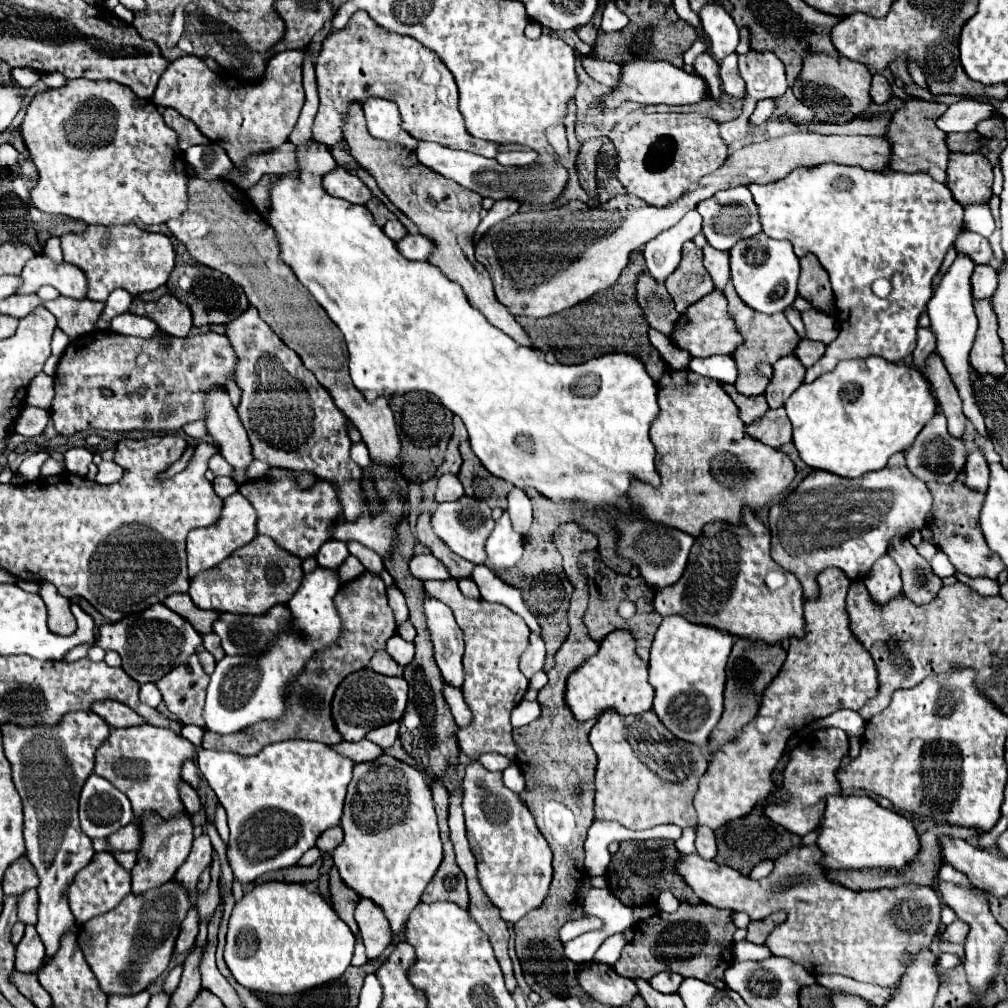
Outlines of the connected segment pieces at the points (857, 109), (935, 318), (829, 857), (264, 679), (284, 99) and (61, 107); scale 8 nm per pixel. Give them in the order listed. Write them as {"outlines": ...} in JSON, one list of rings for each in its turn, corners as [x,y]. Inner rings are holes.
{"outlines":[[[[814,54],[806,56],[802,76],[794,82],[792,90],[800,102],[804,102],[814,110],[820,122],[848,124],[856,116],[864,114],[864,110],[868,110],[868,106],[872,104],[870,84],[872,84],[872,72],[864,64],[852,62],[844,56]]],[[[960,252],[958,258],[954,260],[954,264],[950,266],[950,270],[946,272],[946,276],[942,278],[940,286],[934,290],[930,302],[928,302],[928,316],[930,316],[930,328],[934,328],[934,332],[938,332],[938,354],[942,356],[958,392],[960,398],[964,402],[964,414],[968,420],[972,420],[972,424],[976,426],[976,430],[988,438],[986,426],[984,426],[984,418],[978,412],[978,406],[974,404],[974,396],[972,396],[972,388],[970,388],[970,348],[974,344],[976,338],[976,330],[978,330],[978,318],[974,314],[974,296],[972,296],[972,274],[974,274],[974,260]]],[[[830,796],[826,800],[824,820],[818,826],[818,846],[826,854],[824,864],[830,870],[864,870],[884,868],[902,870],[920,852],[920,836],[906,816],[880,806],[872,798],[858,796]]],[[[316,568],[308,572],[288,602],[292,614],[292,630],[288,628],[280,640],[274,642],[270,652],[248,658],[248,656],[224,656],[214,674],[210,676],[206,704],[204,704],[204,728],[216,734],[240,732],[258,720],[276,720],[284,712],[284,692],[294,674],[302,670],[306,660],[314,652],[328,648],[340,636],[340,616],[334,608],[334,596],[340,590],[342,580],[338,570]]],[[[280,52],[266,64],[260,80],[246,82],[238,76],[218,76],[210,72],[200,58],[182,56],[162,74],[152,102],[162,108],[172,106],[182,116],[190,118],[206,138],[218,142],[238,166],[246,156],[266,152],[284,144],[304,106],[302,88],[302,52]]],[[[78,78],[78,80],[66,80],[66,84],[60,86],[60,88],[48,88],[44,92],[38,92],[26,108],[26,116],[24,116],[24,122],[22,122],[22,138],[24,138],[26,148],[30,150],[30,156],[32,156],[32,162],[36,164],[36,168],[38,168],[38,174],[40,174],[38,184],[34,186],[30,196],[32,196],[32,204],[42,212],[64,214],[64,216],[70,216],[74,220],[80,220],[80,222],[86,222],[86,224],[98,224],[98,226],[122,226],[122,224],[136,224],[136,222],[150,226],[150,224],[162,224],[166,220],[178,218],[186,210],[188,176],[186,176],[184,156],[178,148],[176,132],[170,126],[164,124],[162,114],[156,110],[156,106],[150,100],[142,100],[142,98],[134,96],[134,92],[130,88],[126,88],[118,82],[112,82],[112,80],[94,82],[94,80]]]]}

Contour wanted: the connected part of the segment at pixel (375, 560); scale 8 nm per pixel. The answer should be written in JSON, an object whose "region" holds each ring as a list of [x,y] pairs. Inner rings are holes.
{"region":[[[348,542],[348,548],[350,548],[350,554],[354,554],[368,572],[372,572],[374,576],[380,576],[380,572],[384,572],[384,562],[376,552],[370,552],[366,546],[354,544],[354,542]]]}

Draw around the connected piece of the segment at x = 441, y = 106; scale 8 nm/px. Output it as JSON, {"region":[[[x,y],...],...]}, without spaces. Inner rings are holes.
{"region":[[[358,10],[352,14],[342,30],[326,36],[316,62],[316,82],[320,94],[320,110],[314,120],[314,140],[322,144],[344,142],[344,124],[348,110],[354,102],[364,102],[370,96],[390,98],[398,104],[404,130],[416,140],[430,140],[454,150],[468,150],[494,158],[498,144],[484,142],[470,136],[464,128],[462,114],[458,110],[458,88],[450,70],[442,60],[426,50],[418,40],[410,36],[390,34],[382,26],[374,24],[366,12]]]}

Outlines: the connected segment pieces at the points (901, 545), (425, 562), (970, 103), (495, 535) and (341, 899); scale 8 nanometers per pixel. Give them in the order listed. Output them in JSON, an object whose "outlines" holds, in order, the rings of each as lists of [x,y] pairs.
{"outlines":[[[[894,536],[888,544],[888,556],[902,570],[902,594],[914,604],[928,604],[942,588],[942,580],[932,572],[926,558],[922,558],[916,546],[906,536]]],[[[420,554],[410,560],[410,572],[418,580],[446,580],[450,578],[446,566],[438,562],[432,554]]],[[[966,98],[948,106],[948,110],[938,118],[938,128],[948,134],[972,132],[982,120],[990,120],[992,116],[994,116],[994,106],[990,102]]],[[[506,510],[486,542],[486,554],[486,566],[490,570],[514,568],[514,564],[522,558],[522,538],[512,530]]],[[[334,866],[330,870],[330,894],[332,894],[332,906],[338,912],[338,916],[350,926],[352,934],[358,936],[358,924],[354,920],[354,908],[360,900],[360,896],[356,892],[352,892],[340,878],[338,868]]]]}

